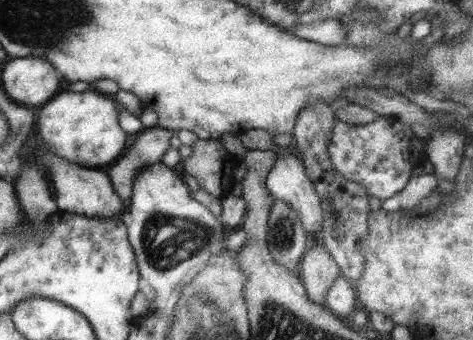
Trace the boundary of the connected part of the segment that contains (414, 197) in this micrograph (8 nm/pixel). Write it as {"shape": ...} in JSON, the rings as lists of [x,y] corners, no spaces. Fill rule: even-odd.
{"shape":[[[415,172],[404,185],[404,188],[381,201],[381,208],[387,211],[409,209],[416,206],[422,198],[430,194],[437,187],[437,178],[434,173]]]}

